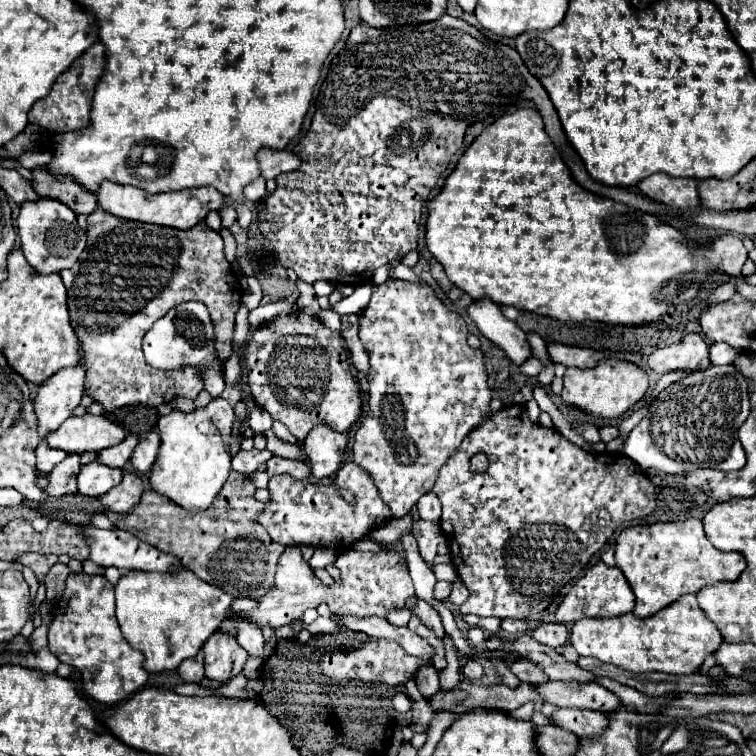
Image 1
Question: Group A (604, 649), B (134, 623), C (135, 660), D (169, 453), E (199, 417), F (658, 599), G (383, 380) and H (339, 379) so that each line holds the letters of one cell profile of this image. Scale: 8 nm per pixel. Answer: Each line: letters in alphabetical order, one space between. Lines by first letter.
A
B
C
D E
F
G
H

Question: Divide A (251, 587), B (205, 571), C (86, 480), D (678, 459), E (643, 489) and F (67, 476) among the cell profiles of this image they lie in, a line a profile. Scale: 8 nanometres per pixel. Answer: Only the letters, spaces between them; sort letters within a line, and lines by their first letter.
A B
C
D
E
F

